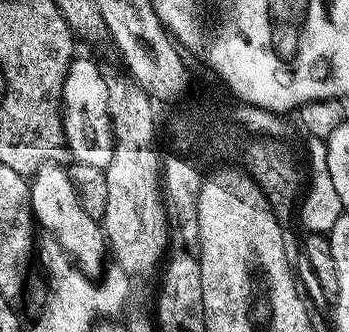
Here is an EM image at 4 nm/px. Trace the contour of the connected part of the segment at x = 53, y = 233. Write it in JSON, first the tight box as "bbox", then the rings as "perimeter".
{"bbox":[28,163,106,277],"perimeter":[[[59,163],[41,166],[30,177],[28,197],[32,203],[32,215],[35,223],[39,227],[41,224],[48,231],[45,233],[51,239],[59,242],[64,253],[80,269],[83,276],[99,277],[105,271],[106,237],[104,229],[98,223],[97,217],[86,214],[86,210],[82,210],[82,206],[78,202],[78,194],[74,194],[74,186],[68,177],[67,167],[61,166]]]}

